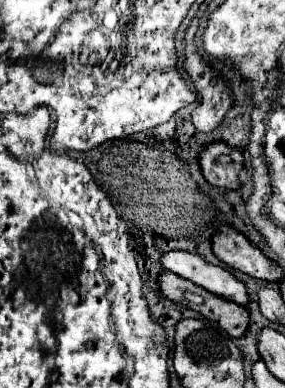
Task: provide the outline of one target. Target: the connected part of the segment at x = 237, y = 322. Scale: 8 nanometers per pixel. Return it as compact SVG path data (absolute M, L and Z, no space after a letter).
M164 273L160 277L160 289L170 301L184 303L186 307L202 313L206 319L218 323L232 337L244 337L244 333L248 331L250 313L246 311L246 307L226 301L190 283L188 279L182 279L174 273Z

